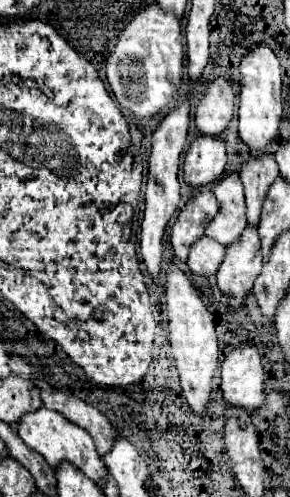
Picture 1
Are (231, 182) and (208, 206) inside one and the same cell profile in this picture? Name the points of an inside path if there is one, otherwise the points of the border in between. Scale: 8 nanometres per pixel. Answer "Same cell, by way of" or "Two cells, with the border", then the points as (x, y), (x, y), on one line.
Two cells, with the border (205, 234), (206, 227), (218, 214), (219, 209), (218, 200), (215, 198), (214, 192), (210, 187)

